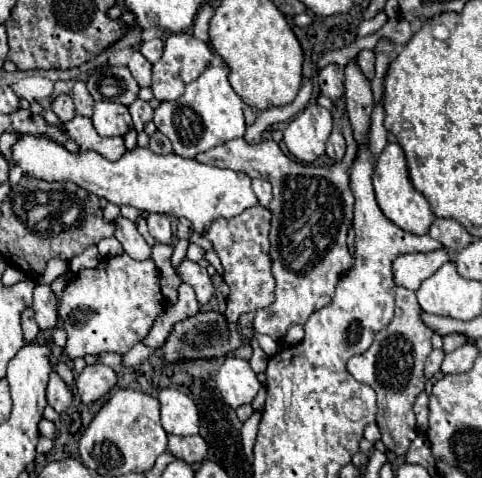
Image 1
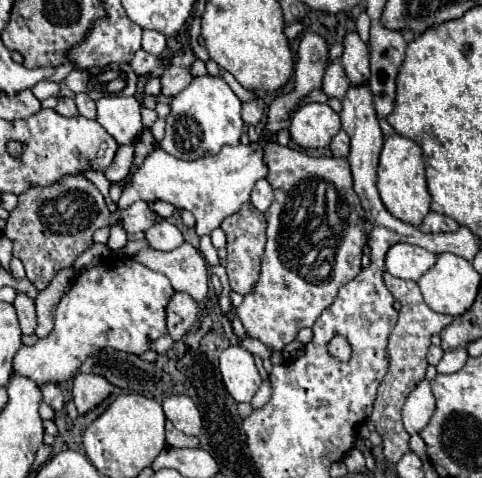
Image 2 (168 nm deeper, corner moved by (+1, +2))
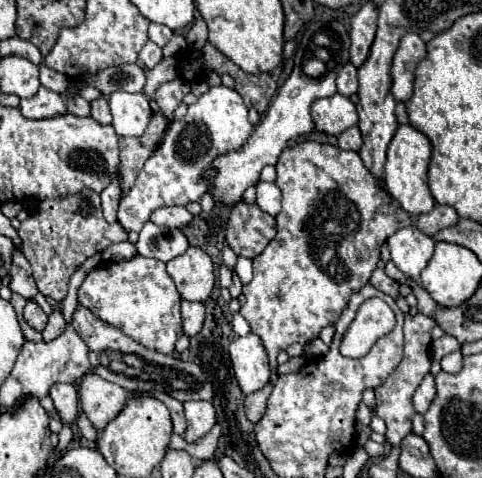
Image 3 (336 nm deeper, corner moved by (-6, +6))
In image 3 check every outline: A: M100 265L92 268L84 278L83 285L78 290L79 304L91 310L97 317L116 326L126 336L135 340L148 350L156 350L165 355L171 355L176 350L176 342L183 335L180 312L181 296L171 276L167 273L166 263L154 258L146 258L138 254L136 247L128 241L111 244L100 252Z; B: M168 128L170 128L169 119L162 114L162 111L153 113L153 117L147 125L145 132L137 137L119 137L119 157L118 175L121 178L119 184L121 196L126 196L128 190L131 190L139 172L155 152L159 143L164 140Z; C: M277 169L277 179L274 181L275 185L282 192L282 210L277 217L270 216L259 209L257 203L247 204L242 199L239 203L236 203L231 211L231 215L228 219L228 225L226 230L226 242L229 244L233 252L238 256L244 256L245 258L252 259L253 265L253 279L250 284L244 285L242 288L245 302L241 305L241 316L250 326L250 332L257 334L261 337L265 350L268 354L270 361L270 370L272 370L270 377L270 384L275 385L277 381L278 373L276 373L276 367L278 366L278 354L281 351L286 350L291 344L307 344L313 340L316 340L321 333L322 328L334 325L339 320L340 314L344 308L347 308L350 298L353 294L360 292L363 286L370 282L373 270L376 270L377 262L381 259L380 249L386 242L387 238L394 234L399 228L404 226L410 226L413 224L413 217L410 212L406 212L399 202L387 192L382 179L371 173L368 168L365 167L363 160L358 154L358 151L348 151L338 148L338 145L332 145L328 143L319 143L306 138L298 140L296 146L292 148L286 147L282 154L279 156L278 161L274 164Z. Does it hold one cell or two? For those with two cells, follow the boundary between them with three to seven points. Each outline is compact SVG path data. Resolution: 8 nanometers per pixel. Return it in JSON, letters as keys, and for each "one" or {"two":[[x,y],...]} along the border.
{"A":{"two":[[137,254],[135,253],[121,261],[101,263]]},"B":"one","C":{"two":[[276,217],[276,233],[252,259]]}}

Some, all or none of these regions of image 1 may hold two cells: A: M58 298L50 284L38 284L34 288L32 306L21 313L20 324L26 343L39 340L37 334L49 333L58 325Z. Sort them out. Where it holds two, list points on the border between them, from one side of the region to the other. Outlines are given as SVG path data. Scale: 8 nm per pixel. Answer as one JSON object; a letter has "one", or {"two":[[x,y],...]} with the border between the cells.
{"A":{"two":[[32,306],[34,319],[42,332]]}}

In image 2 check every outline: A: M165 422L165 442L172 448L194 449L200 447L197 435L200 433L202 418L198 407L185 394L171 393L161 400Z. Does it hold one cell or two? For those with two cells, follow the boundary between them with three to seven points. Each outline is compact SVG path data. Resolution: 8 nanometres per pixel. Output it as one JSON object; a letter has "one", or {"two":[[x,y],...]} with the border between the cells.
{"A":{"two":[[167,421],[179,431],[196,436]]}}

